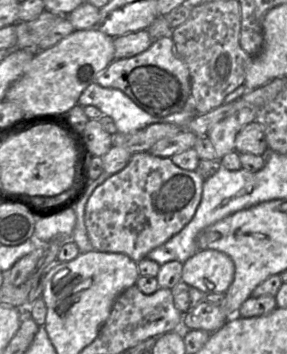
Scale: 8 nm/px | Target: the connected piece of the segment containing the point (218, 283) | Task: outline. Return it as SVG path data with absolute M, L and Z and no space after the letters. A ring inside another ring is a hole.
M207 249L189 258L182 269L181 281L203 294L225 294L234 279L235 265L225 253Z

